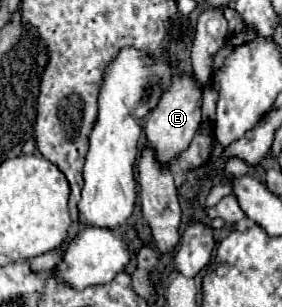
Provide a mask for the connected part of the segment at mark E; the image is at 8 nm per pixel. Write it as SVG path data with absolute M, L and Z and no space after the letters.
M177 74L173 76L171 88L161 96L157 108L145 122L147 146L153 146L153 150L157 150L157 162L161 162L161 166L171 166L177 160L177 154L181 154L181 150L187 150L199 126L201 126L201 90L197 88L193 76Z

